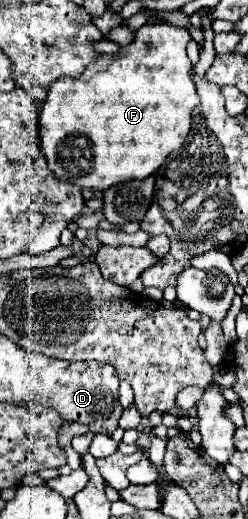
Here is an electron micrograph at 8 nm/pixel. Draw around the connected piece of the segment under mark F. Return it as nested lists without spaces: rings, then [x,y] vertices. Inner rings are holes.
[[[157,22],[157,24],[145,24],[135,32],[135,38],[131,44],[119,48],[117,54],[97,54],[95,60],[87,66],[87,70],[79,76],[79,78],[71,78],[71,76],[63,76],[59,80],[55,80],[49,88],[49,94],[43,102],[41,114],[39,114],[39,138],[41,138],[41,152],[47,156],[47,162],[51,166],[51,170],[61,178],[67,180],[71,184],[79,184],[81,188],[89,188],[89,190],[107,190],[113,184],[125,182],[125,180],[135,180],[135,178],[147,178],[151,174],[157,172],[157,168],[165,162],[165,158],[169,156],[169,152],[177,150],[183,146],[189,130],[191,130],[191,120],[193,120],[193,110],[199,104],[199,96],[195,90],[195,84],[191,80],[191,60],[187,56],[187,44],[191,42],[191,34],[187,28],[179,28],[179,26],[171,26],[167,22]]]

